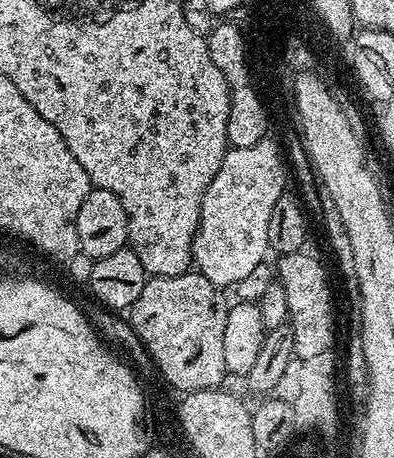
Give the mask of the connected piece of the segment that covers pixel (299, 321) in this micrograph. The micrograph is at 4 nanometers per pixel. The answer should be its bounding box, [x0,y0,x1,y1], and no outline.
[274,250,336,361]

